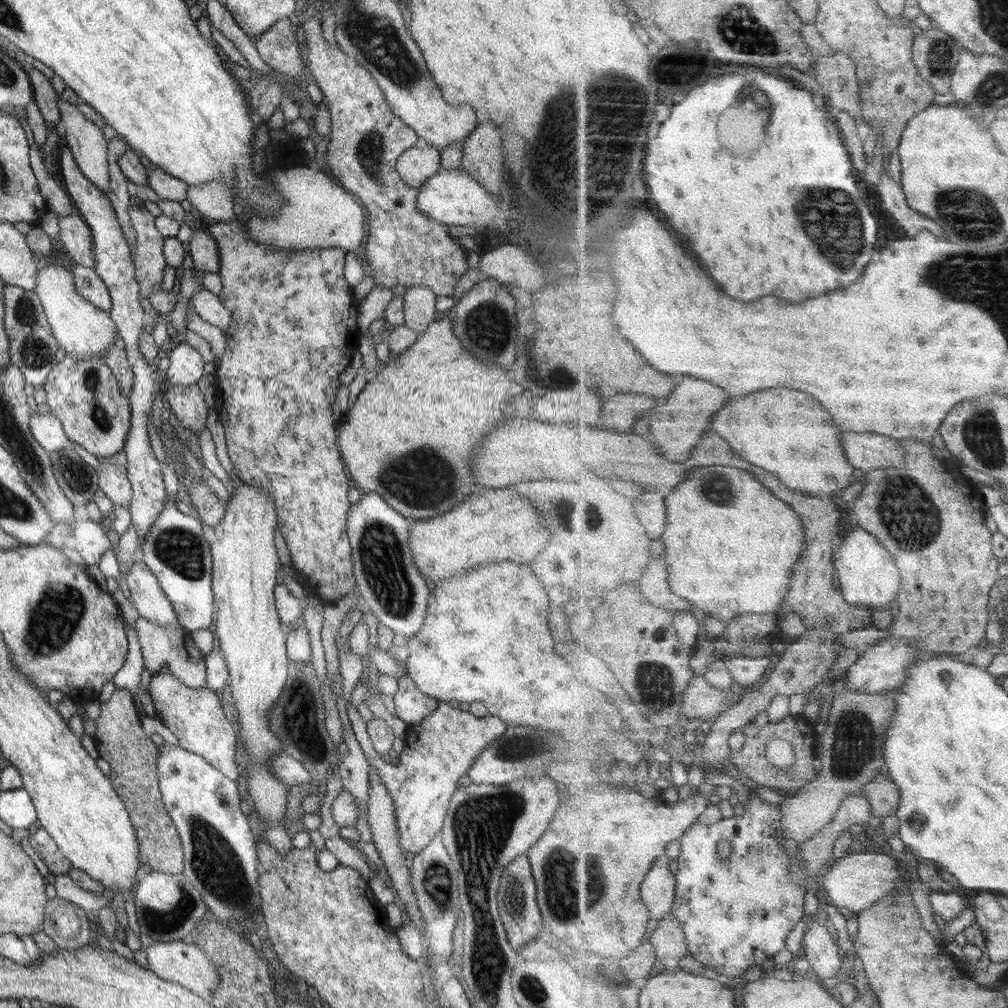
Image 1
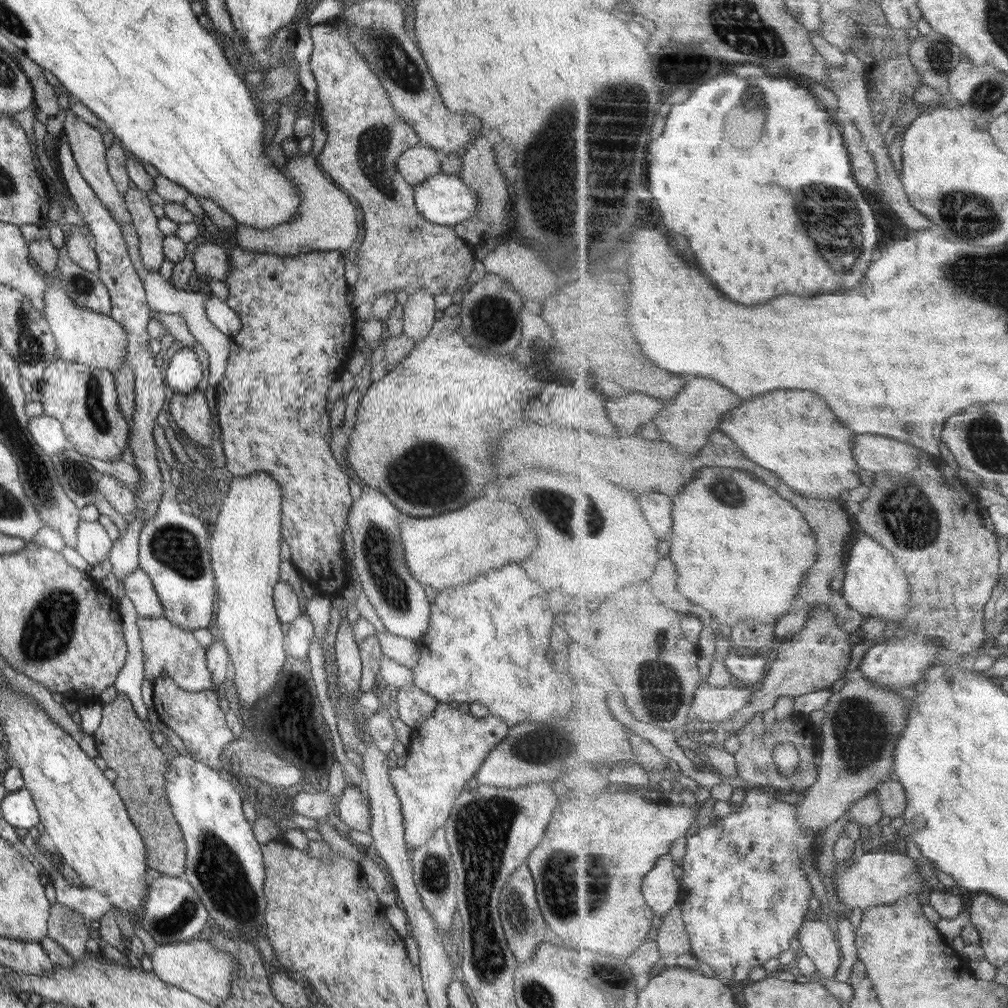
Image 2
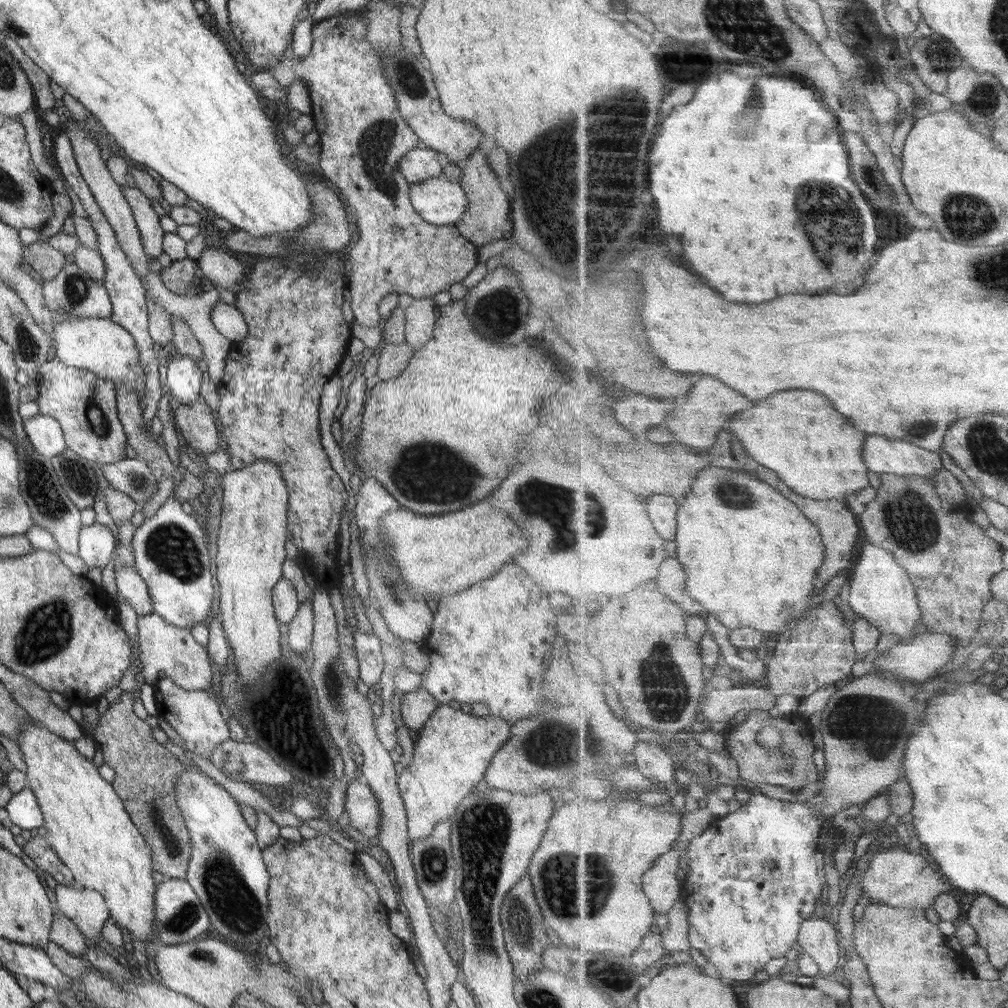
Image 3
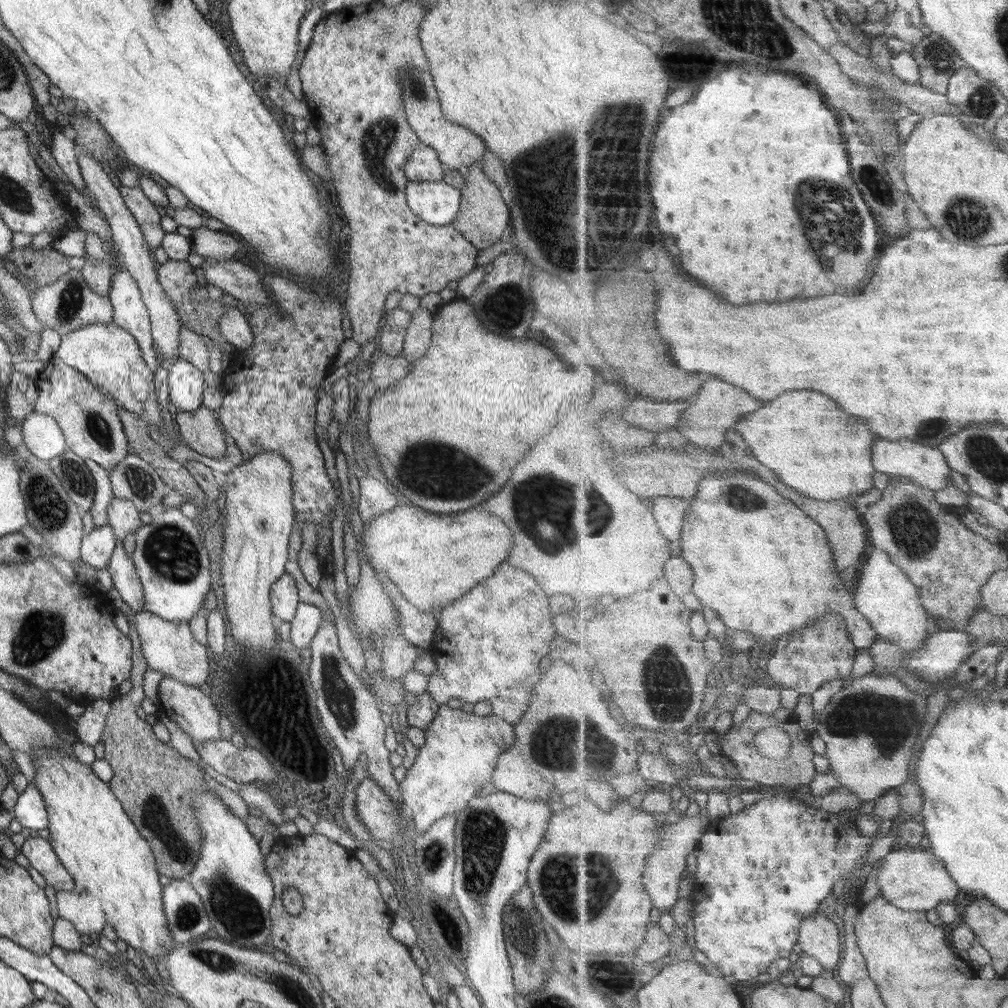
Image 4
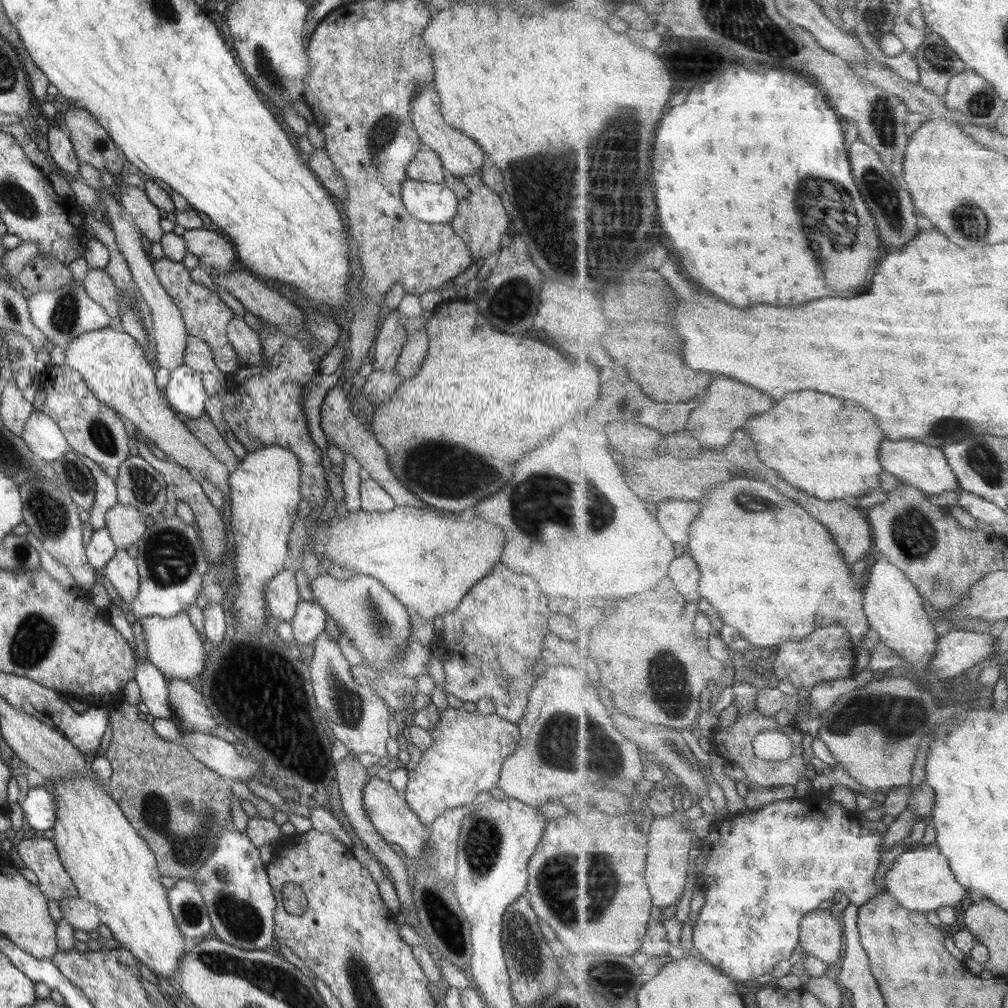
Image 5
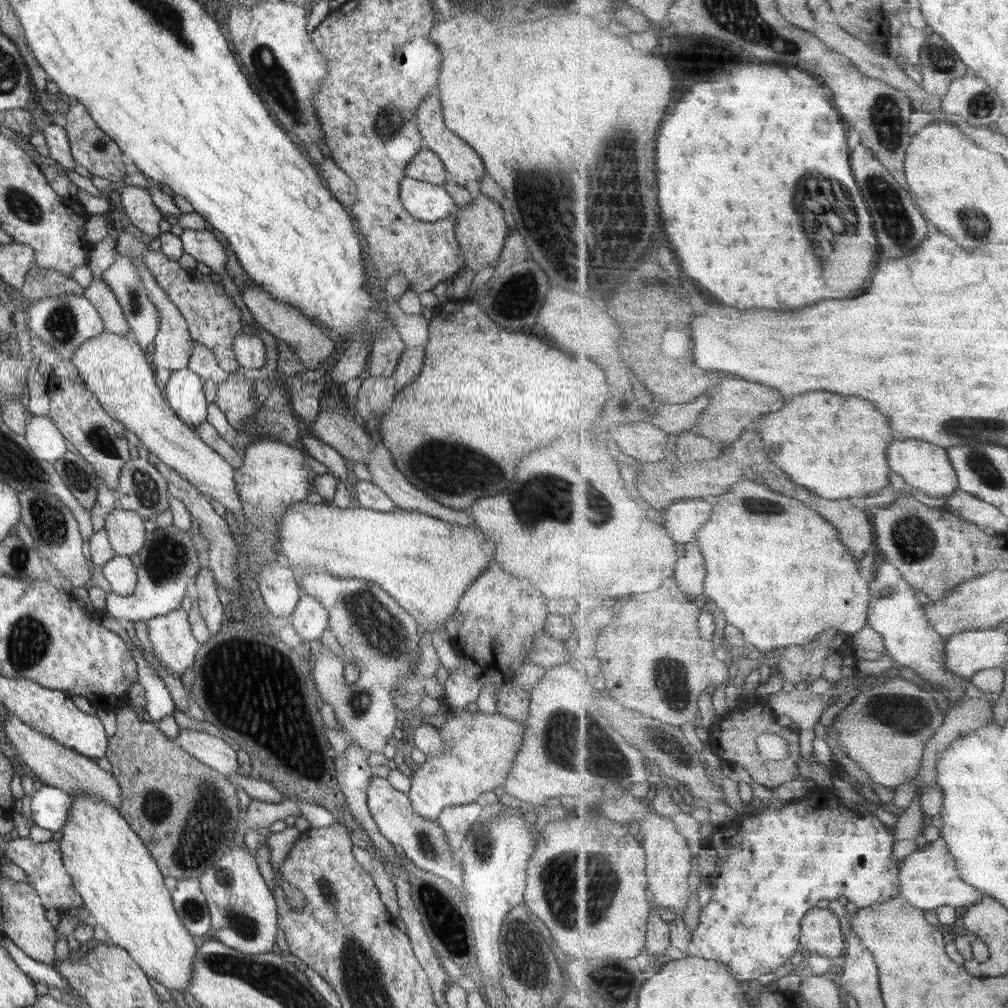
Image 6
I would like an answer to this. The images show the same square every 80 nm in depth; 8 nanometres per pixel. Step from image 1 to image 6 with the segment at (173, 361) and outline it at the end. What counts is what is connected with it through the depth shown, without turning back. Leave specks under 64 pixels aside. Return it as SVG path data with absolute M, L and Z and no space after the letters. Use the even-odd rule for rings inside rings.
M185 367L170 373L167 382L161 387L170 409L190 429L206 421L208 404L203 396L202 382Z

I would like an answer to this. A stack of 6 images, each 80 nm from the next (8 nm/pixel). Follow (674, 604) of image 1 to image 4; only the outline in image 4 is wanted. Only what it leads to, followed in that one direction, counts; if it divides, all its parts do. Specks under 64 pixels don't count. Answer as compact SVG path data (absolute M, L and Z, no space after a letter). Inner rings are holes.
M680 556L668 560L665 567L664 580L669 582L671 590L677 594L690 609L701 611L704 604L701 599L693 594L693 583L695 583L695 574L690 564L685 562Z

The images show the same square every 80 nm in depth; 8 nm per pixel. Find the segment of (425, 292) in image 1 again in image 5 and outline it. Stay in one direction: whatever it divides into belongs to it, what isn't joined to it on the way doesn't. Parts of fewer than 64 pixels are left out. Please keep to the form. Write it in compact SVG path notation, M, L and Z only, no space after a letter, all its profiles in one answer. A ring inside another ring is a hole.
M424 324L416 330L415 334L407 337L402 346L400 355L397 357L394 371L397 376L403 378L411 378L415 376L417 370L422 365L422 360L428 349L428 340L424 331Z

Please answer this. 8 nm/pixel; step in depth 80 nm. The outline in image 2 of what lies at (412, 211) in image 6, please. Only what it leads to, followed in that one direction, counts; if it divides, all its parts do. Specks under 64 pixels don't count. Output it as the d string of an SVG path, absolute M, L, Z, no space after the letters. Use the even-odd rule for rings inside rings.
M442 172L413 187L416 211L431 224L451 227L476 211L474 192L457 175Z

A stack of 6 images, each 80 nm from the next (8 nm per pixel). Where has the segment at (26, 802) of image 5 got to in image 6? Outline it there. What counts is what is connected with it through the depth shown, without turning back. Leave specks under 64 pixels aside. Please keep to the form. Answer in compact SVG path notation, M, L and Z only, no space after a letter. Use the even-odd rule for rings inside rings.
M43 785L31 795L29 809L31 820L39 828L59 832L70 814L71 798L58 788Z

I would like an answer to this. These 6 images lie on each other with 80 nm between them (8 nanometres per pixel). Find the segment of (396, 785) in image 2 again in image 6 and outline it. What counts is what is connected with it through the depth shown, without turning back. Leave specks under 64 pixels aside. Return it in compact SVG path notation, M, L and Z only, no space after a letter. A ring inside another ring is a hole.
M455 709L448 710L447 716L449 719L445 721L437 730L440 732L444 743L446 744L446 750L442 752L439 756L434 756L433 758L427 758L426 761L411 775L410 778L410 789L407 794L407 798L409 798L409 804L411 804L411 808L415 814L422 816L423 818L428 818L429 820L435 821L439 814L446 807L458 807L463 804L470 804L470 802L475 801L475 798L479 796L479 794L483 794L483 792L491 792L494 788L503 787L505 779L508 777L508 772L511 770L512 765L514 764L514 759L516 758L516 754L520 751L520 747L522 746L522 740L524 735L524 722L511 720L506 716L500 715L495 712L491 715L487 713L481 713L477 711L477 713L471 714L467 710L464 709Z

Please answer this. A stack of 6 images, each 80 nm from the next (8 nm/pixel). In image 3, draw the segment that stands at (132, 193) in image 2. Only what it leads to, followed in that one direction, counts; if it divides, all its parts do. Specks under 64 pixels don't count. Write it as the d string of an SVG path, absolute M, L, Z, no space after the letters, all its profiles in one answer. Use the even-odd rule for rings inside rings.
M127 185L121 186L120 191L131 209L145 254L149 258L156 258L162 252L164 232L157 214L151 208L151 200L138 189Z

